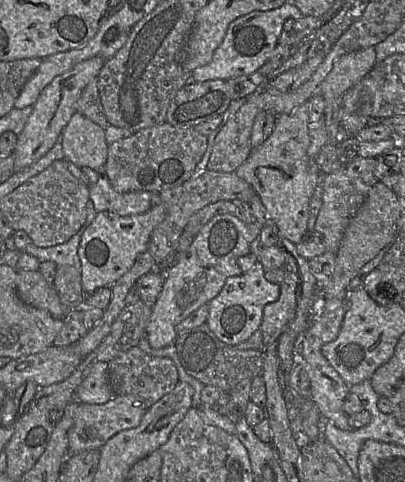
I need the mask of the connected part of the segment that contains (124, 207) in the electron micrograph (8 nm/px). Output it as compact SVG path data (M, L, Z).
M104 167L97 169L97 172L97 182L93 185L89 185L89 197L97 212L107 211L119 216L130 216L135 214L146 213L152 208L152 197L160 196L160 192L153 192L153 194L151 194L148 191L119 193L111 186Z

